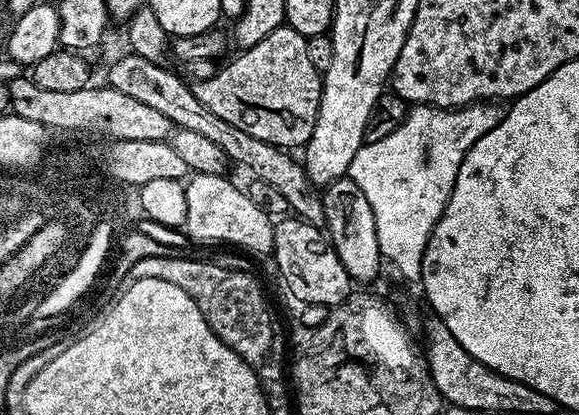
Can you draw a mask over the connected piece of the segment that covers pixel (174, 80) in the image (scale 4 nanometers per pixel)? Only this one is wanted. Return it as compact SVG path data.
M134 54L126 55L120 60L113 61L111 69L108 70L105 80L110 87L153 107L158 113L165 114L165 118L169 118L176 129L184 128L209 138L209 141L223 148L228 161L235 163L236 160L241 167L252 172L250 175L254 179L269 182L269 186L280 191L287 200L288 209L298 219L318 228L326 225L326 212L320 189L312 184L307 176L306 167L300 161L298 164L288 149L261 142L261 138L253 138L253 134L245 134L245 130L237 130L237 126L229 126L229 122L217 118L217 114L212 114L205 106L201 106L201 102L197 102L190 83L178 71L170 72L163 64L149 62L149 58L141 58Z

